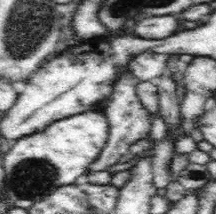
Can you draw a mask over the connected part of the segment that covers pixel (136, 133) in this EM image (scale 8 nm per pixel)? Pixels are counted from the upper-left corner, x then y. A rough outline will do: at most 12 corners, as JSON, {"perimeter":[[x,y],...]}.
{"perimeter":[[123,70],[102,107],[109,120],[103,152],[88,172],[104,171],[148,137],[152,113]]}

